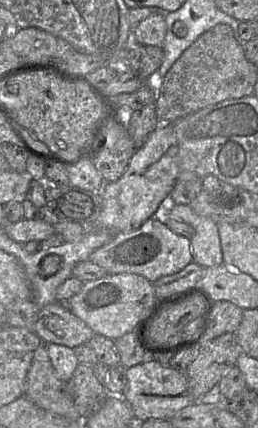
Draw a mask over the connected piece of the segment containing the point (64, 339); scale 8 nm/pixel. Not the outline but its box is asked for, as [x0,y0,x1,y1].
[34,302,94,348]

